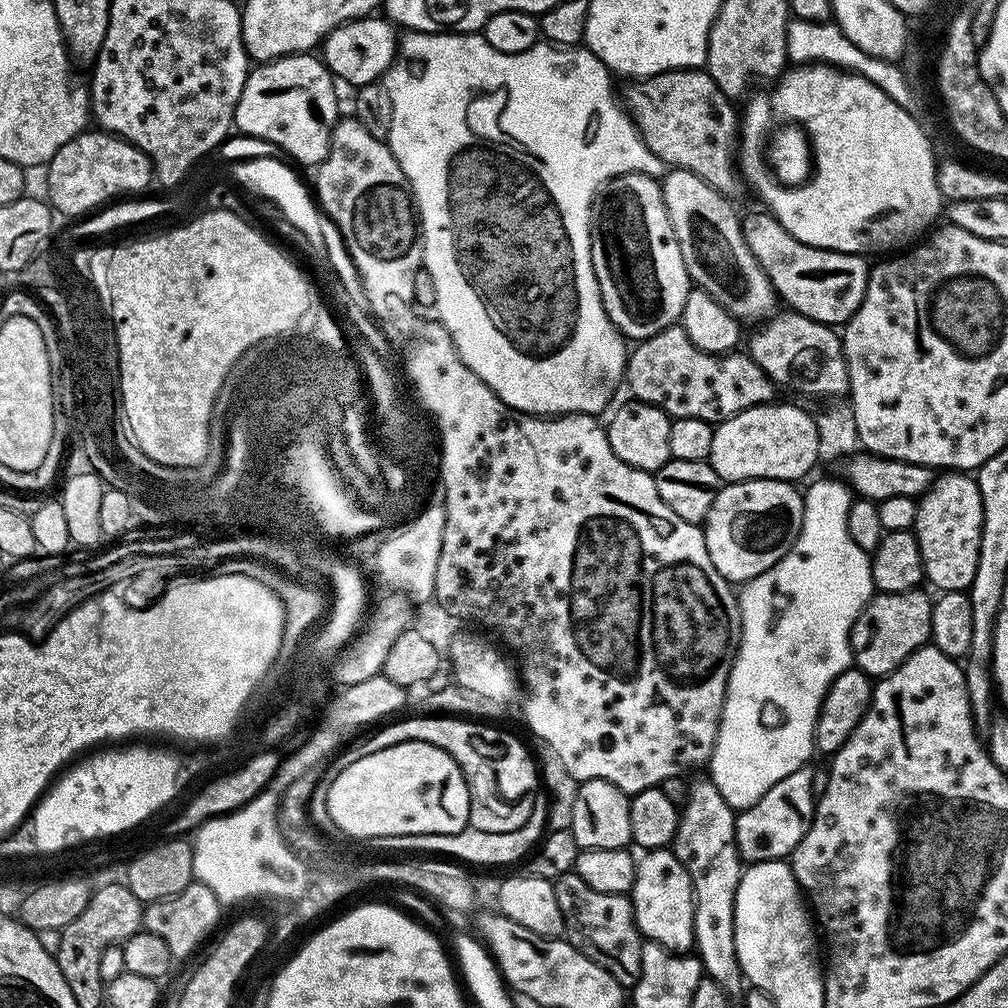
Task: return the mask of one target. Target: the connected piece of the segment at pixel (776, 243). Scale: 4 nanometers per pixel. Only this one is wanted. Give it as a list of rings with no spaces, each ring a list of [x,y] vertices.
[[[767,211],[752,212],[742,220],[746,246],[758,258],[764,267],[764,273],[770,278],[777,297],[784,300],[789,309],[814,322],[829,326],[843,326],[862,306],[866,294],[866,282],[870,264],[863,255],[855,252],[835,252],[829,248],[815,248],[798,242],[777,222],[775,216]]]

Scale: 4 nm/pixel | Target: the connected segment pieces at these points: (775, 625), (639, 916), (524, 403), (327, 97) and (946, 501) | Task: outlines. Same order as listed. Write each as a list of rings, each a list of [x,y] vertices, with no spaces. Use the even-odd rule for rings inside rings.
[[[843,479],[837,480],[816,480],[809,486],[808,492],[803,493],[804,497],[804,517],[802,518],[802,530],[790,546],[790,550],[778,561],[770,570],[758,574],[755,578],[747,581],[743,585],[744,589],[739,589],[738,599],[740,601],[740,639],[736,649],[736,657],[730,670],[730,678],[726,686],[726,698],[724,699],[724,709],[720,715],[720,729],[716,735],[716,745],[712,751],[710,761],[710,779],[714,786],[726,798],[726,802],[733,810],[743,810],[752,808],[774,782],[782,782],[786,774],[794,774],[794,770],[805,767],[809,763],[808,759],[814,756],[816,746],[816,719],[820,713],[820,704],[824,700],[824,695],[828,692],[828,687],[847,668],[853,667],[852,659],[852,627],[860,611],[868,605],[868,601],[874,595],[872,586],[872,562],[869,553],[863,552],[858,546],[854,546],[854,538],[850,538],[850,530],[846,530],[846,514],[850,512],[850,506],[854,499],[854,493]]]
[[[668,848],[645,851],[636,861],[636,877],[630,893],[636,925],[644,940],[653,940],[672,952],[688,954],[693,951],[694,906],[690,874]]]
[[[408,32],[407,35],[399,41],[398,56],[402,62],[397,62],[384,73],[382,83],[386,94],[390,94],[390,106],[392,113],[390,114],[390,130],[388,131],[387,145],[392,151],[392,156],[400,163],[400,169],[406,179],[412,193],[414,207],[418,213],[418,223],[420,225],[420,234],[424,245],[424,263],[423,271],[430,274],[430,278],[434,278],[434,290],[436,291],[436,307],[435,315],[438,314],[439,323],[443,324],[444,329],[450,334],[450,338],[454,342],[454,346],[458,350],[458,354],[462,358],[462,362],[466,366],[470,366],[470,370],[474,370],[474,374],[478,374],[478,378],[482,378],[482,382],[486,382],[486,386],[490,386],[490,390],[494,390],[494,394],[503,402],[515,408],[517,412],[530,412],[533,416],[559,416],[570,412],[584,412],[587,416],[596,416],[607,406],[612,400],[612,395],[616,392],[616,387],[621,387],[622,381],[626,376],[626,365],[628,362],[629,345],[626,343],[625,337],[610,322],[610,318],[604,309],[604,303],[600,297],[600,287],[596,281],[594,274],[594,266],[592,265],[592,201],[596,199],[596,193],[599,192],[603,184],[613,180],[616,176],[625,176],[628,172],[641,172],[647,176],[657,178],[663,177],[666,171],[666,165],[658,158],[658,154],[654,154],[650,150],[650,146],[646,146],[646,142],[640,137],[640,131],[632,122],[631,116],[622,107],[621,101],[612,93],[613,73],[593,52],[589,52],[583,46],[557,46],[547,42],[538,42],[530,50],[522,50],[522,54],[502,54],[498,50],[494,50],[494,46],[490,46],[490,42],[484,40],[483,35],[469,34],[466,32]]]
[[[316,54],[283,56],[257,63],[248,73],[242,98],[238,98],[235,131],[277,144],[300,164],[318,166],[328,157],[332,130],[338,119],[335,86],[332,73]]]
[[[948,470],[937,475],[916,506],[916,541],[922,550],[924,575],[927,583],[940,592],[963,592],[974,582],[974,570],[978,570],[978,550],[982,538],[982,494],[971,475],[960,470]]]

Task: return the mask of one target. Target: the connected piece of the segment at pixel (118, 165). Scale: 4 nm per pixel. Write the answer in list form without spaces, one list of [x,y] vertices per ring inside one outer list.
[[[85,130],[70,142],[66,142],[66,146],[58,149],[54,158],[46,165],[49,196],[47,199],[59,215],[61,212],[64,216],[83,217],[107,205],[113,198],[143,193],[140,191],[148,183],[153,183],[152,159],[142,150],[138,150],[138,146],[122,139],[121,136],[113,136],[111,132],[92,131]]]

